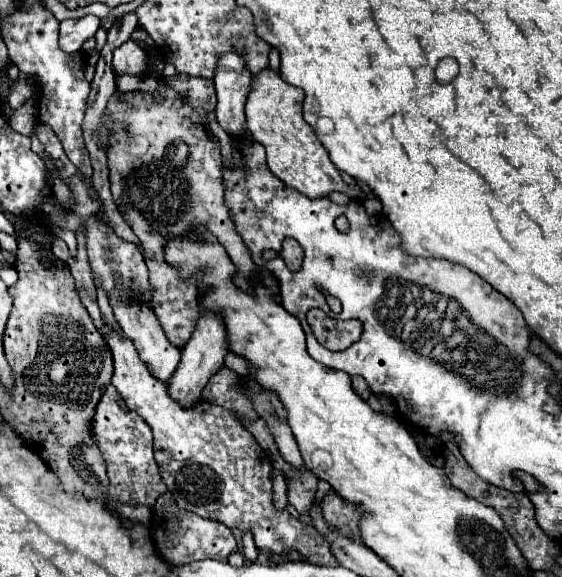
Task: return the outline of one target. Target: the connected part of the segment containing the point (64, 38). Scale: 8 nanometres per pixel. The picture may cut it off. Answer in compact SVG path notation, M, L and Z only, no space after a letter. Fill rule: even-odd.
M85 16L81 20L63 20L59 28L59 46L61 50L73 54L79 52L83 42L99 30L101 20L97 16Z

